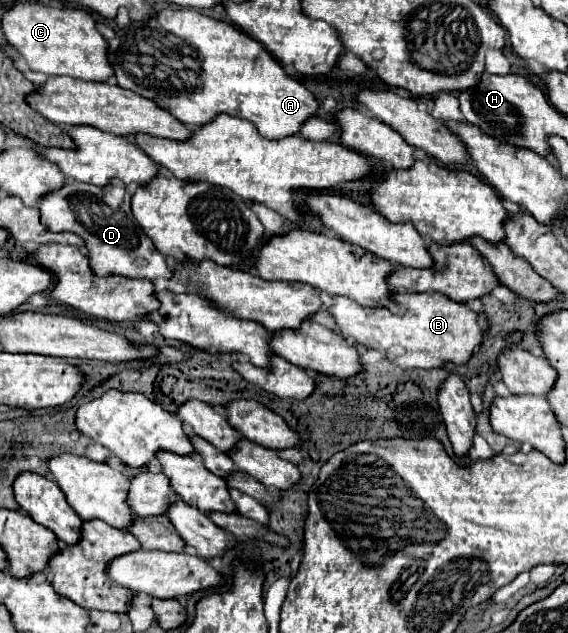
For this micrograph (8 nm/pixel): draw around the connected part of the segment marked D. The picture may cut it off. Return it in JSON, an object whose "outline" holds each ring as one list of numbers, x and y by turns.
{"outline":[[69,181,57,193,49,193,45,199,41,199,39,203,41,221,51,231,69,231,79,235,87,243,89,259,93,263,95,273,99,275,117,273,149,281,155,281,159,277,171,279,173,271,167,265,167,257,155,249,149,237,145,237,131,209,129,211,123,209,123,197,125,197,125,187,121,183,117,185,111,183,109,187,101,189,89,183]]}

